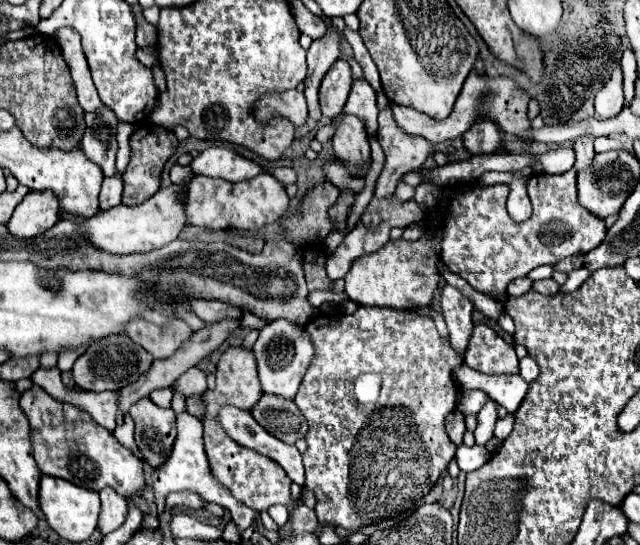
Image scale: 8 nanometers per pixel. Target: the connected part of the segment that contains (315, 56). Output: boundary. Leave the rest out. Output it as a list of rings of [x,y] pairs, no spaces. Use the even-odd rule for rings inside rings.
[[[331,28],[327,30],[327,34],[323,38],[313,40],[311,48],[307,50],[309,70],[307,70],[307,78],[305,78],[305,98],[307,98],[311,120],[321,118],[317,90],[319,90],[319,84],[321,84],[321,78],[325,76],[325,72],[331,68],[331,64],[339,56],[341,56],[341,38]]]

